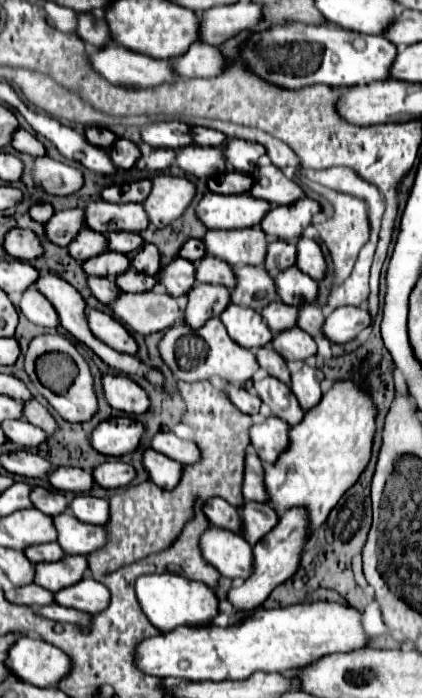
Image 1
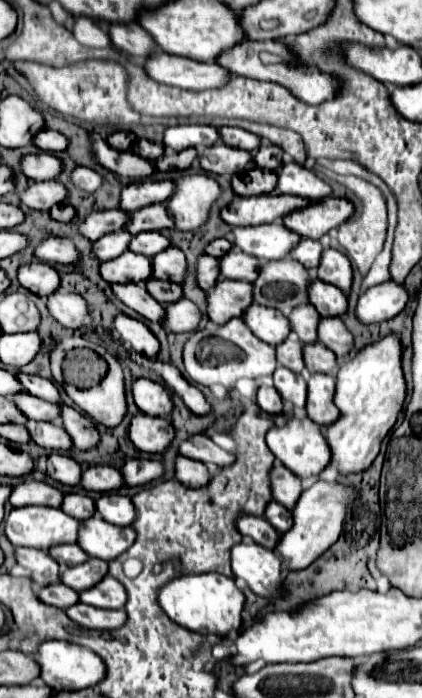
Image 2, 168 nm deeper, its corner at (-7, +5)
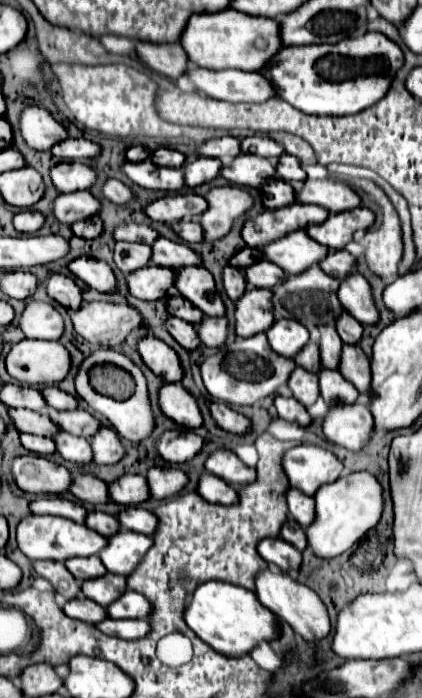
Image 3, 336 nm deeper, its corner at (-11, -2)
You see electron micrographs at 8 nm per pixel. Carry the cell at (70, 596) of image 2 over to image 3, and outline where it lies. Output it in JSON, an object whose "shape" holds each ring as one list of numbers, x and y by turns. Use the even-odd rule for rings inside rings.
{"shape":[[76,597,72,601,68,601,64,607,64,613,72,619,80,619,84,623,90,623,90,625,98,625,100,621,108,619,108,611,100,605,96,605,94,601,86,599,86,597]]}

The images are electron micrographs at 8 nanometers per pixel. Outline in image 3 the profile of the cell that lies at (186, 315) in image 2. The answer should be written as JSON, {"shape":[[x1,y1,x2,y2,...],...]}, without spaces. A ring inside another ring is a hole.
{"shape":[[204,317,204,321,196,325,196,331,200,333,202,345,220,349,228,337,228,319,226,317]]}

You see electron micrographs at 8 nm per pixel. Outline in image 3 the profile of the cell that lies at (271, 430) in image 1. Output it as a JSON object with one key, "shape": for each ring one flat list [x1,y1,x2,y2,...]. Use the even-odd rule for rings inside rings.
{"shape":[[298,445,286,451,282,465,290,485,302,493,308,493,310,497,320,485,336,481,342,471,342,463,332,451,314,445]]}

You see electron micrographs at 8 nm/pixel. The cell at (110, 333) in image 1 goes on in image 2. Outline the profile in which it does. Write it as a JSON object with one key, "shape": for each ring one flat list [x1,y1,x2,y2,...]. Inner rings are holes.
{"shape":[[118,314,114,318,114,330,122,336,122,340,126,340,138,354,146,354,148,358,154,358,158,354,158,340,156,336,148,330,146,324,142,324,140,320,134,320,126,314]]}

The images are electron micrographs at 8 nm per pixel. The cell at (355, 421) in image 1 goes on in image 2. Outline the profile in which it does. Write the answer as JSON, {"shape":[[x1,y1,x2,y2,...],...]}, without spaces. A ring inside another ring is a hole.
{"shape":[[386,336,356,352,354,360,340,368,336,376,334,404,340,410,336,422,326,426,326,442,332,450,330,464,336,464,338,474,358,474,370,468,380,452,384,436,398,420,406,396,406,384,400,368,398,336]]}

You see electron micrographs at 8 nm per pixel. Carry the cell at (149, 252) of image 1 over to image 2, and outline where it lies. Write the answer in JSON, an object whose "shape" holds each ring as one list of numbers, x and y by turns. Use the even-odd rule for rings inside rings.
{"shape":[[174,246,162,250,160,254,156,254,152,258,152,276,154,278,180,284,184,280,184,272,186,272,184,252,174,248]]}

